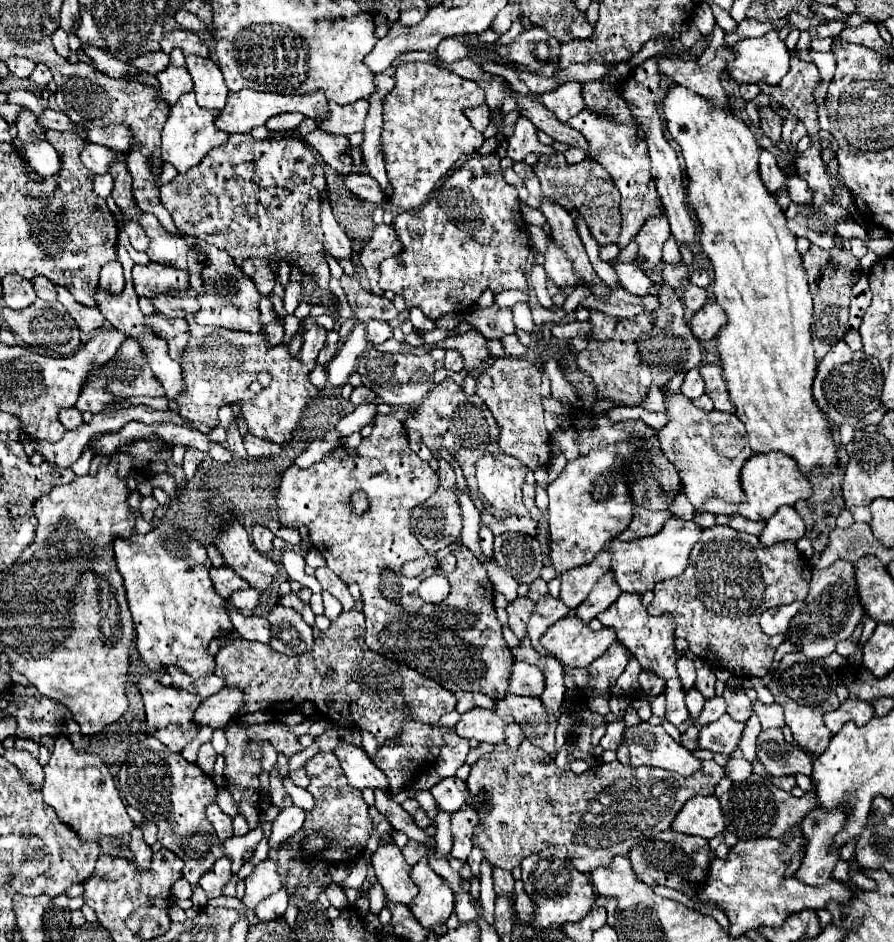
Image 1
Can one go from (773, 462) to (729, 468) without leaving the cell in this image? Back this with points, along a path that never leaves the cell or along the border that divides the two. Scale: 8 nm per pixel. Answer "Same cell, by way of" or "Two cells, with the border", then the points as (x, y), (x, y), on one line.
Two cells, with the border (744, 494), (742, 484), (740, 483), (740, 471), (743, 469), (743, 466), (747, 463), (747, 460), (754, 456), (754, 453)

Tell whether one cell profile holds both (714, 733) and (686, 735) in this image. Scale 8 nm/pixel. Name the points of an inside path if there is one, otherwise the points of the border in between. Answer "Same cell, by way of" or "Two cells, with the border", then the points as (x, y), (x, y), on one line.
Two cells, with the border (698, 749), (697, 740), (699, 729)

